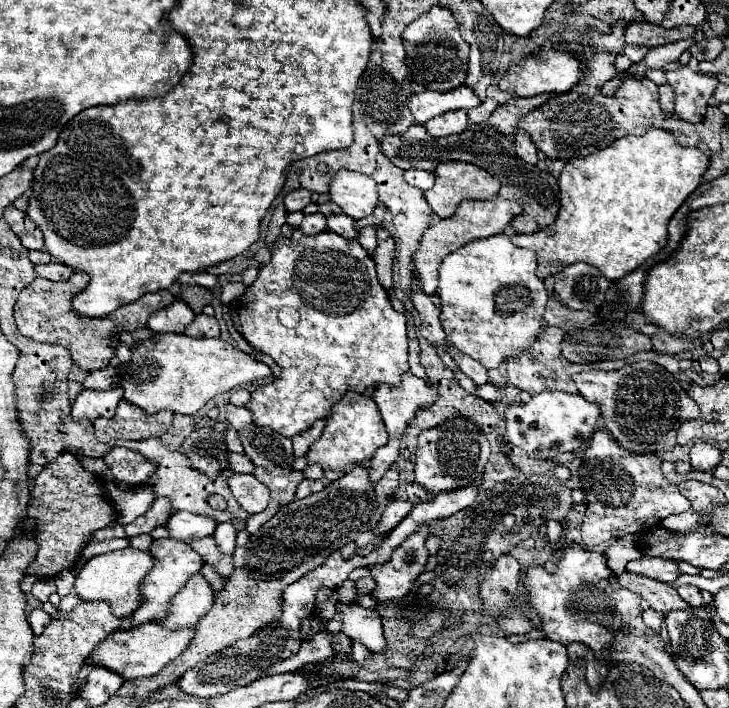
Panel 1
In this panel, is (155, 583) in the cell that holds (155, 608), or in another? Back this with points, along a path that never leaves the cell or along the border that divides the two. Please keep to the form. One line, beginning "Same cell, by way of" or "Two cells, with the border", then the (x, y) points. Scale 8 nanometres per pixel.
Same cell, by way of (161, 594)

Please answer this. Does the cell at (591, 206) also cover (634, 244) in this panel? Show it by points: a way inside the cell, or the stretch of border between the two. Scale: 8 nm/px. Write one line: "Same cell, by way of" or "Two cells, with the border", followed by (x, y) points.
Same cell, by way of (601, 209)

